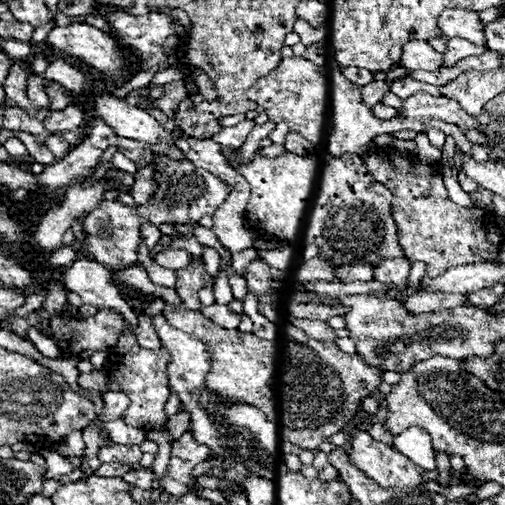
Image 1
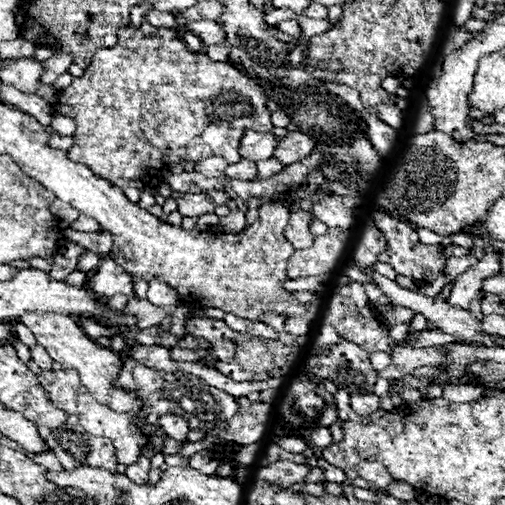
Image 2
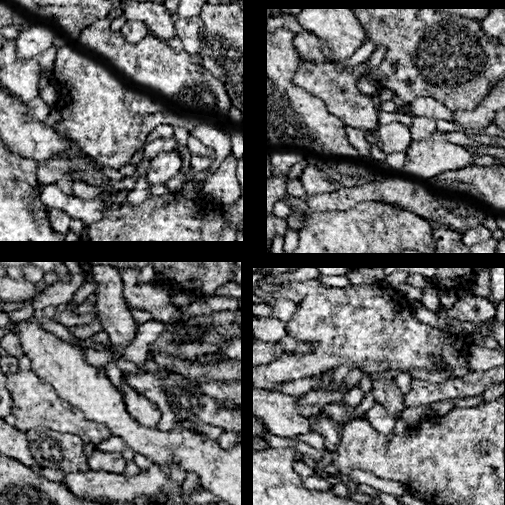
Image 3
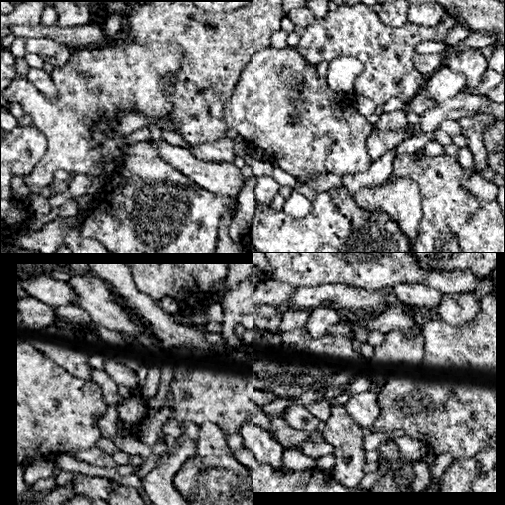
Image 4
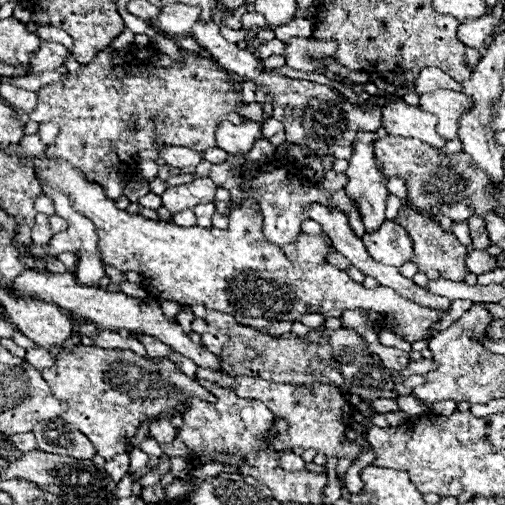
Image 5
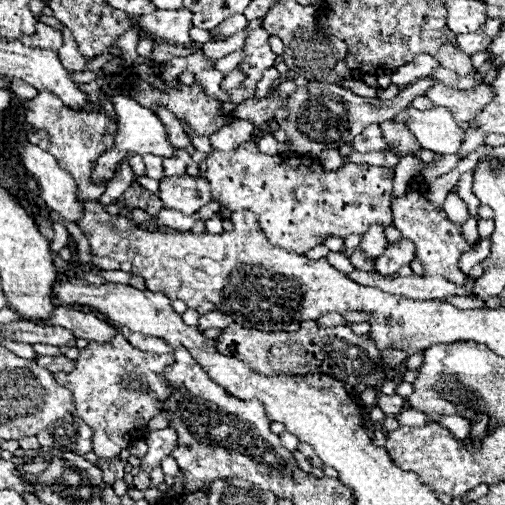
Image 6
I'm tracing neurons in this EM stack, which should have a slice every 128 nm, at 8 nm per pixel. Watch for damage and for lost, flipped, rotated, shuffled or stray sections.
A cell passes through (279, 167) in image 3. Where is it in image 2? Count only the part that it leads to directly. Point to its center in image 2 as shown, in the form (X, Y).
(293, 149)

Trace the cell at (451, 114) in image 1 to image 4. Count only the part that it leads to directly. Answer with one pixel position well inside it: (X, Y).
(378, 142)

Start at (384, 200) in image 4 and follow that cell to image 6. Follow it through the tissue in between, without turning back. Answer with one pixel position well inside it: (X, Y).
(317, 60)

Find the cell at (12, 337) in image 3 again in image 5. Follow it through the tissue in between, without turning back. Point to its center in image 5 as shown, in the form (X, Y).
(40, 359)

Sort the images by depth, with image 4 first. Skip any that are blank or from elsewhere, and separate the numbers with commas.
4, 1, 6, 5, 2, 3

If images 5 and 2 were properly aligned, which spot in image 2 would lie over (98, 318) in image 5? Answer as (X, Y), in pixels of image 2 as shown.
(113, 323)

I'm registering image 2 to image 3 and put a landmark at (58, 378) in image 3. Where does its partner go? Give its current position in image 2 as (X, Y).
(84, 382)

